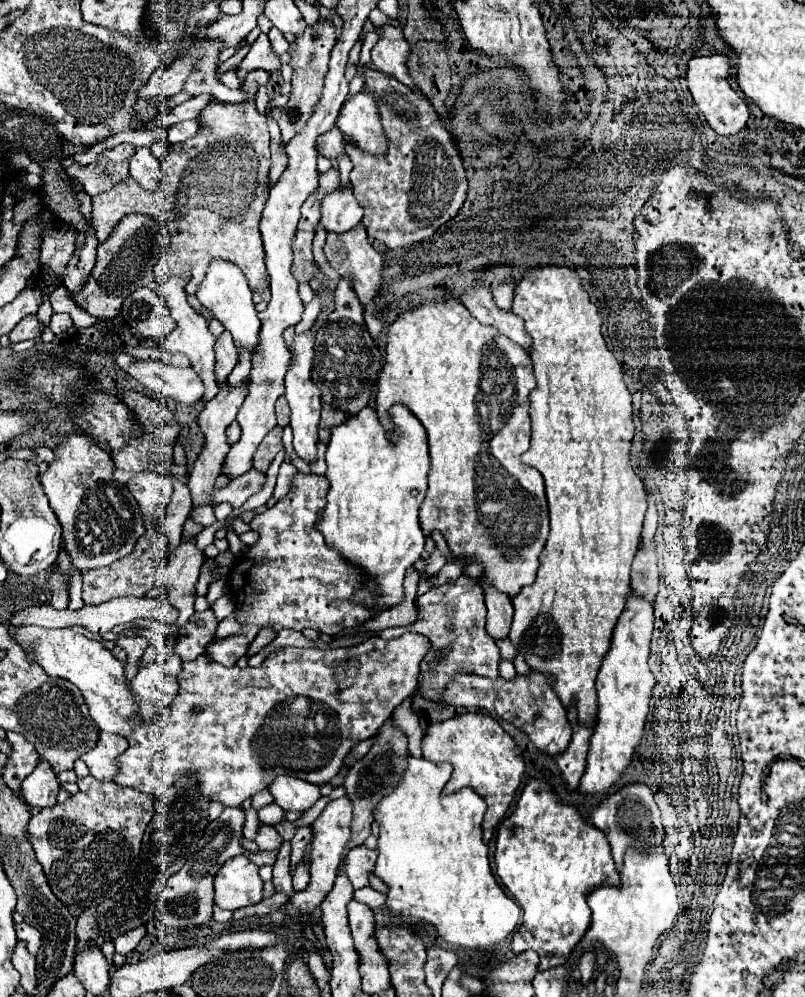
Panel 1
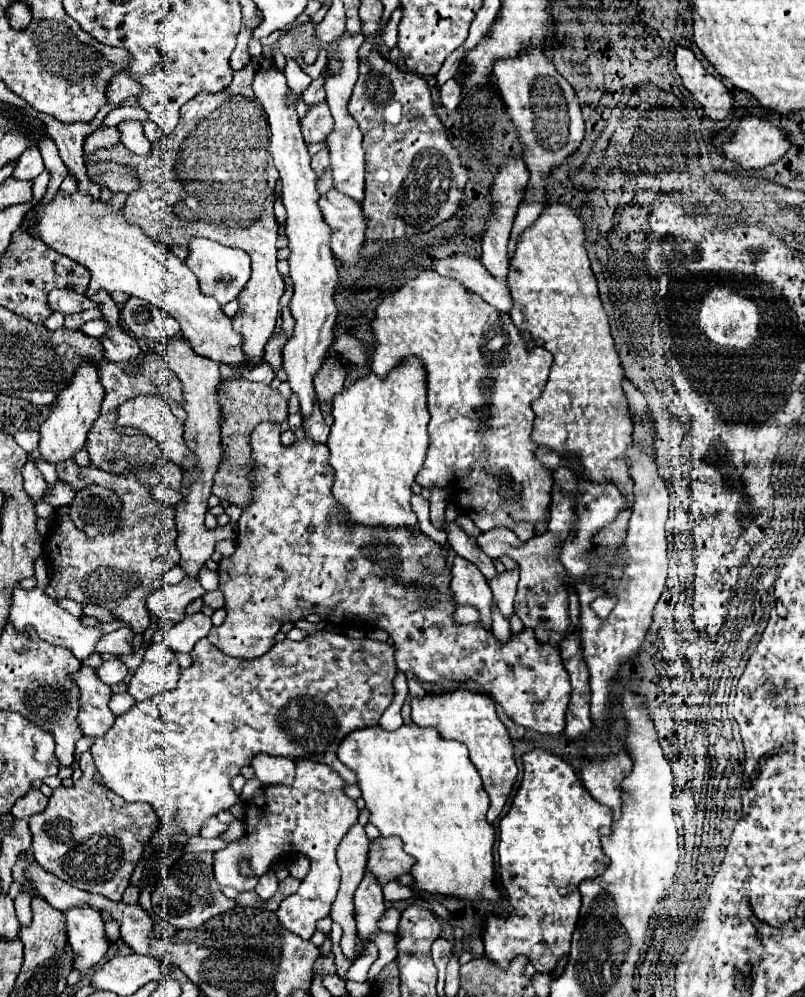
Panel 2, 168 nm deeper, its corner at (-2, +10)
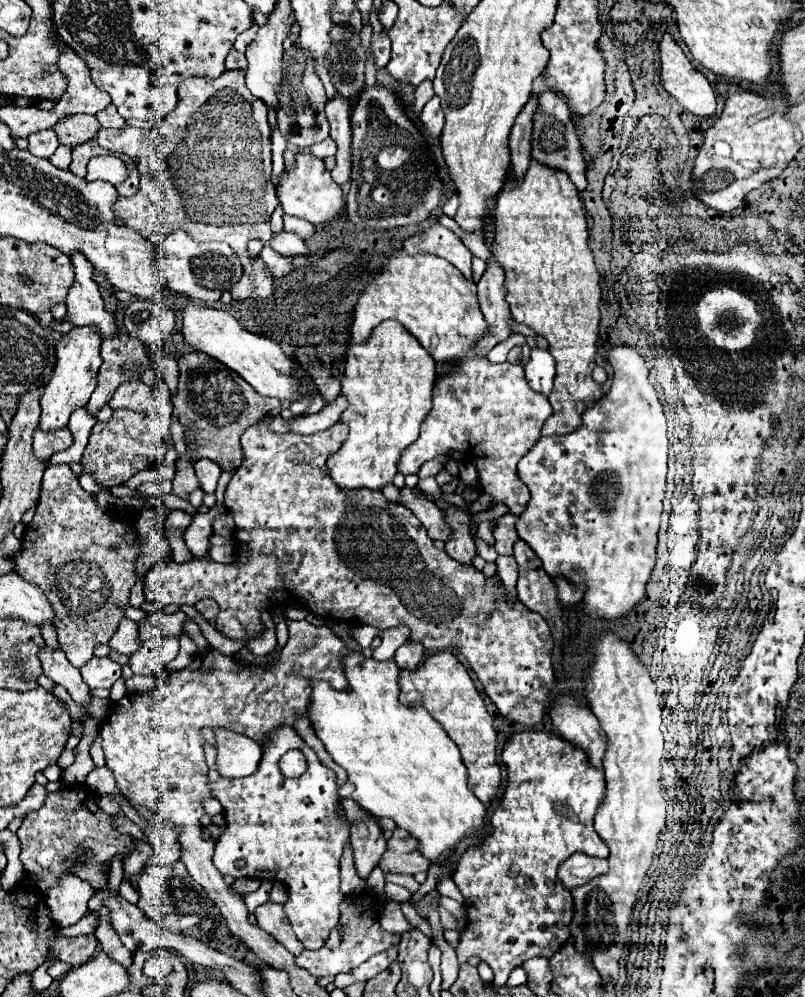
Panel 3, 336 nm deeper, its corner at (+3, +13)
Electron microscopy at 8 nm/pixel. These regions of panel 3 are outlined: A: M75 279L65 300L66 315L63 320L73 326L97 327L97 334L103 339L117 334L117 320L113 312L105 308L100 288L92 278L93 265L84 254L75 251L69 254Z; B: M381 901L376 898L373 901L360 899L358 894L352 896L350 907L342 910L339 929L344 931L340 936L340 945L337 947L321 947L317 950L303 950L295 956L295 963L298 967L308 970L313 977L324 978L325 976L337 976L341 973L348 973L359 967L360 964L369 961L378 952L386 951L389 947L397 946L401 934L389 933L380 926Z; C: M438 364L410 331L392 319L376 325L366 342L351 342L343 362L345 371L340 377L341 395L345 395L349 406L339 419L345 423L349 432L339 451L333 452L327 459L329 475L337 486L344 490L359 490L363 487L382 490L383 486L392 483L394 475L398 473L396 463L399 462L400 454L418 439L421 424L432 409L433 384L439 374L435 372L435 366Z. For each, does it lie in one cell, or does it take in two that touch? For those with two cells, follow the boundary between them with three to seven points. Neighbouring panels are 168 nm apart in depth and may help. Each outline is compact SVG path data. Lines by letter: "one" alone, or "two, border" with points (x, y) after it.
A: one
B: one
C: one

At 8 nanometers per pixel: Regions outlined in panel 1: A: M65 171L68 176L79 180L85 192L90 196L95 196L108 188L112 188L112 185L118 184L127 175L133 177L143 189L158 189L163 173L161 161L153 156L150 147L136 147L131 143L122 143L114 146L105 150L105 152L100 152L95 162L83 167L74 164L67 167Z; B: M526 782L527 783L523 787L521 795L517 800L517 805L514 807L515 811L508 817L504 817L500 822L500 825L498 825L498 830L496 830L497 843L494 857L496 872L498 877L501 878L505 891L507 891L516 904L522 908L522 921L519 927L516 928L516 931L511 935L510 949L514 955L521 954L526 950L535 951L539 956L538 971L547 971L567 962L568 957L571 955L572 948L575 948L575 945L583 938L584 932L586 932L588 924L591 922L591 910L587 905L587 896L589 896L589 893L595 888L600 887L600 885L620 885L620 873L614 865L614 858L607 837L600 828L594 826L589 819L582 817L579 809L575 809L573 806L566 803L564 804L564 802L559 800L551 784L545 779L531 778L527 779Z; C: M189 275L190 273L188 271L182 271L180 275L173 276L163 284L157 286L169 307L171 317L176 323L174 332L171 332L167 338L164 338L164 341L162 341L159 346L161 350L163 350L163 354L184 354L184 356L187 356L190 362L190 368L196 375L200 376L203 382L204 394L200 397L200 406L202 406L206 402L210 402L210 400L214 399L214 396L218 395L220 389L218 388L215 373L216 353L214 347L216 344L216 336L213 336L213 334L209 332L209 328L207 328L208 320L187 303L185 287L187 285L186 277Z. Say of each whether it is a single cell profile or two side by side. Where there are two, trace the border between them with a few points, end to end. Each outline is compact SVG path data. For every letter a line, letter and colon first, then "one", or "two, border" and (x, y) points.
A: two, border (136, 147), (128, 159), (129, 174)
B: one
C: one

